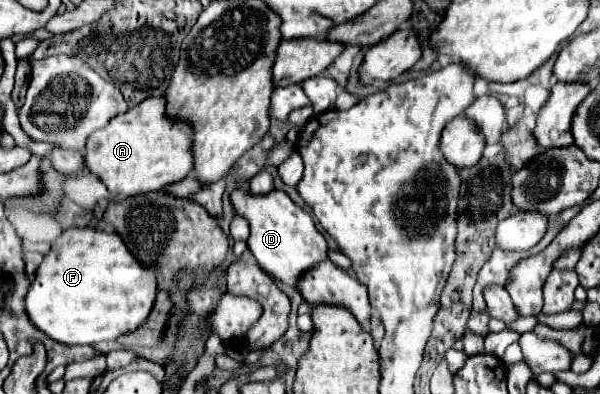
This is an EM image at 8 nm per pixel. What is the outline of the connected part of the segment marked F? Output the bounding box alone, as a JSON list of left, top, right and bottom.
[26,227,158,345]

